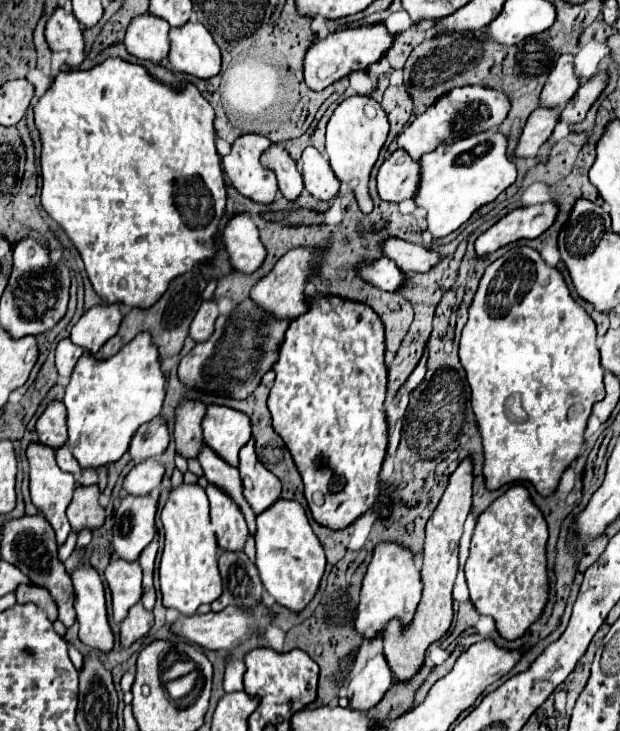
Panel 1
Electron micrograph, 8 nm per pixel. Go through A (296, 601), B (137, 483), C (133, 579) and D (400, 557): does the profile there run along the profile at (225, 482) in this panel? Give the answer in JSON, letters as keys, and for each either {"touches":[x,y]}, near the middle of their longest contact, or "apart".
{"A":{"touches":[255,525]},"B":"apart","C":"apart","D":"apart"}

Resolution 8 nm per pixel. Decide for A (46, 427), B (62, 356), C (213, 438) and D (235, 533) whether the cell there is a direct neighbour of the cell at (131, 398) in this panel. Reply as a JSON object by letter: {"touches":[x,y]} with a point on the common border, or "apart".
{"A":{"touches":[65,421]},"B":{"touches":[74,367]},"C":"apart","D":"apart"}

